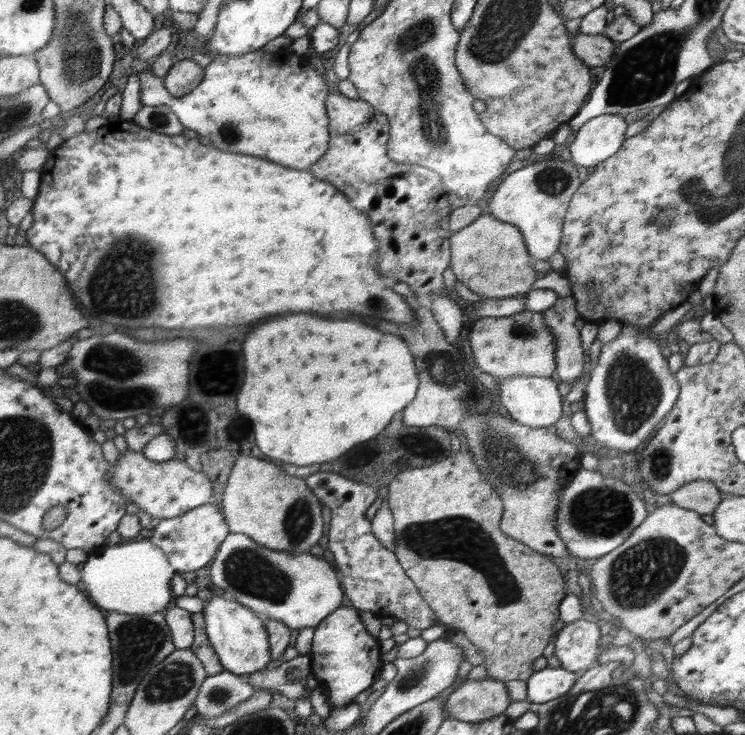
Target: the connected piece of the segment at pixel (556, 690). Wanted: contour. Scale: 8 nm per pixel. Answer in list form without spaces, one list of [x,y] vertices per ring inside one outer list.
[[[544,668],[534,671],[526,681],[527,700],[544,703],[566,694],[576,682],[576,674],[564,668]]]

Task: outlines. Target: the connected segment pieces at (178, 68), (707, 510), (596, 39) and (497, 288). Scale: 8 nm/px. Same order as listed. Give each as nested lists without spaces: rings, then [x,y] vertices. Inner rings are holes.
[[[183,59],[172,65],[164,75],[163,82],[172,98],[182,98],[190,94],[204,78],[205,69],[193,59]]]
[[[696,480],[693,483],[684,484],[677,488],[672,494],[674,504],[698,512],[701,516],[710,514],[725,497],[717,486],[707,480]]]
[[[577,32],[574,41],[571,42],[571,50],[574,56],[578,56],[588,67],[605,66],[612,60],[615,46],[604,34],[591,36]]]
[[[484,212],[472,224],[451,233],[449,238],[449,247],[451,250],[452,272],[456,275],[468,290],[472,290],[482,297],[491,299],[508,298],[517,294],[524,294],[532,289],[532,284],[538,278],[537,271],[533,267],[533,257],[526,248],[526,243],[520,229],[513,224],[498,220],[496,217]]]

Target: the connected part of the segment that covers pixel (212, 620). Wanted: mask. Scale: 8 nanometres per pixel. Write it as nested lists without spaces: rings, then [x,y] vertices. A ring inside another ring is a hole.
[[[224,595],[212,596],[208,604],[204,604],[202,616],[204,616],[208,640],[224,670],[244,677],[264,668],[268,669],[267,665],[272,662],[270,644],[261,616],[238,601],[229,601]]]

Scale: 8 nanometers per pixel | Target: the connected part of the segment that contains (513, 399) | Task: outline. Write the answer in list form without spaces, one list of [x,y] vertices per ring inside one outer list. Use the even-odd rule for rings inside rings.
[[[512,376],[510,379],[500,380],[500,383],[499,408],[519,424],[531,428],[545,428],[555,425],[562,417],[564,403],[558,384],[551,377]]]

